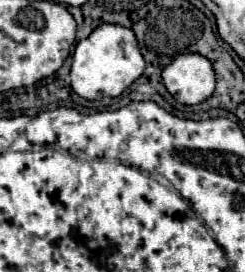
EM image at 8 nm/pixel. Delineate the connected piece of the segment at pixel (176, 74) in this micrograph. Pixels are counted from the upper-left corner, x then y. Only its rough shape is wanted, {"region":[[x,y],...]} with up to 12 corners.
{"region":[[199,53],[177,55],[163,83],[195,105],[215,89],[213,63]]}

